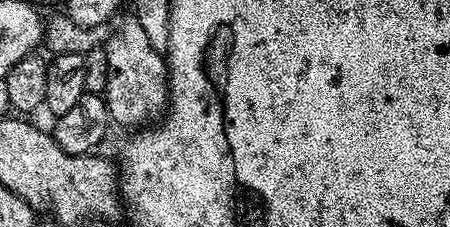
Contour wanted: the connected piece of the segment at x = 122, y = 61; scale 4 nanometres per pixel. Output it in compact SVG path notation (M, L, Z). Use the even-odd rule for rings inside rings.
M129 18L121 28L117 27L103 47L110 66L106 90L102 93L108 102L109 117L131 130L155 125L168 107L168 66L165 57L150 46L146 30L142 30L139 20L135 18Z

